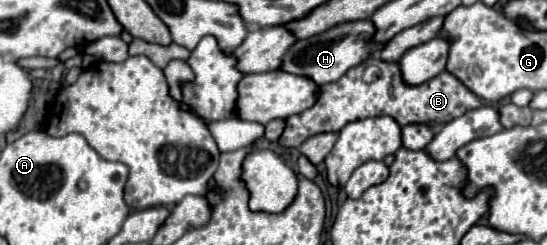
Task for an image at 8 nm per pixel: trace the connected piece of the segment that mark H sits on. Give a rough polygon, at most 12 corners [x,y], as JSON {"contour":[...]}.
{"contour":[[370,20],[294,42],[280,70],[318,86],[382,48]]}

